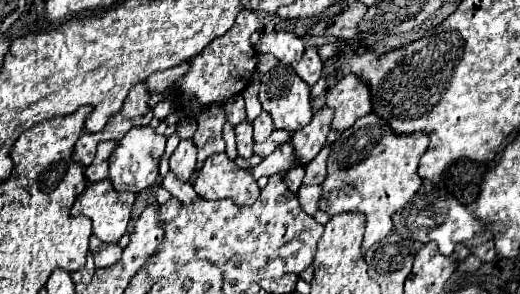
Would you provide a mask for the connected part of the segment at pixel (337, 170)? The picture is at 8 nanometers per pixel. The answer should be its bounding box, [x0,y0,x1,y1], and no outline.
[318,113,428,251]

